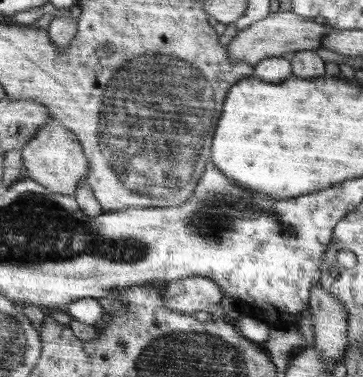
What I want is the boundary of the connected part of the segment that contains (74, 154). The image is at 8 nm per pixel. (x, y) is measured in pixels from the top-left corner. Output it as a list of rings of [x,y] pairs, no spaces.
[[[57,119],[48,121],[39,129],[36,137],[20,150],[24,162],[23,176],[38,181],[51,192],[73,196],[79,188],[80,181],[87,179],[90,166],[87,157],[83,154],[83,146],[79,144],[79,139],[72,130]]]

